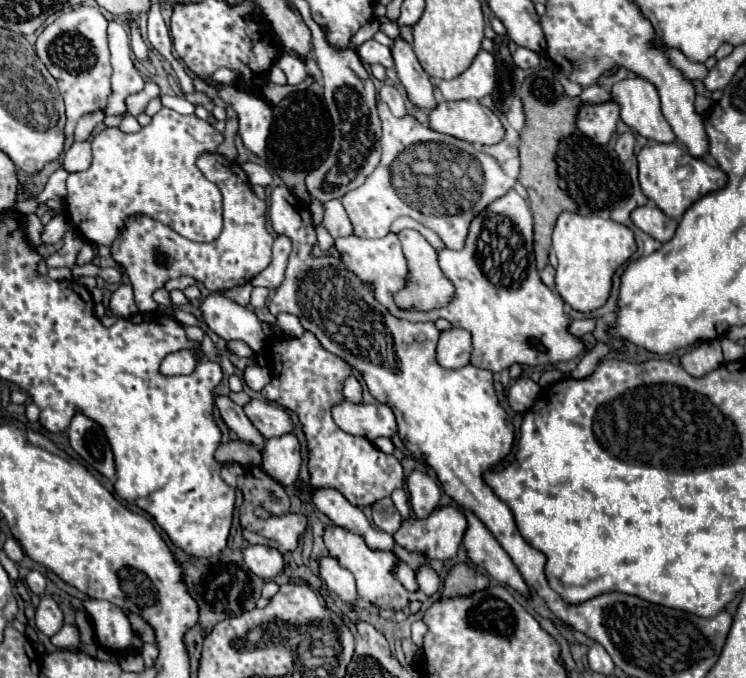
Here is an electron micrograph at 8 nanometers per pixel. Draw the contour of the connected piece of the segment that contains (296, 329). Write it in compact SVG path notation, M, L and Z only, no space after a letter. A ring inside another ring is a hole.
M278 314L276 316L276 326L278 326L278 330L282 330L288 336L302 336L304 334L300 320L292 314Z

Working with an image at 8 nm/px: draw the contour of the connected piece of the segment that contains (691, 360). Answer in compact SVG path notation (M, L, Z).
M712 340L712 342L698 344L694 350L690 350L688 354L684 354L680 358L680 364L694 378L706 376L708 372L712 372L720 364L724 364L724 356L722 356L720 342L718 340Z

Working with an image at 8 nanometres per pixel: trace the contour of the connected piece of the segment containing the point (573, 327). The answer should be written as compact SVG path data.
M584 318L584 320L574 320L574 322L570 322L570 326L568 326L568 332L572 334L572 336L576 336L576 338L580 338L580 336L584 336L584 334L588 334L588 332L592 332L594 330L594 320L590 320L590 318Z

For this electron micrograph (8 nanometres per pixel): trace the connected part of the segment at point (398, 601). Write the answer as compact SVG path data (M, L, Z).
M328 526L324 532L324 542L326 542L330 556L336 558L342 568L346 568L354 574L358 596L362 600L366 600L378 608L384 608L384 610L402 610L410 602L408 590L392 576L392 568L396 566L396 556L392 552L370 550L362 536L350 534L348 530L344 530L340 526Z

